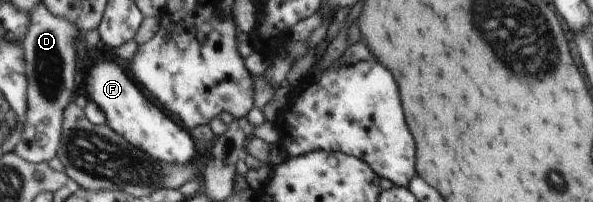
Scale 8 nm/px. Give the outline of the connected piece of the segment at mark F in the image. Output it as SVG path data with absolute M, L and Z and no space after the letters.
M99 58L97 63L85 69L84 85L87 96L93 100L106 117L106 124L129 143L141 148L145 155L162 162L184 164L195 159L195 143L189 130L175 124L156 104L141 92L124 64Z

